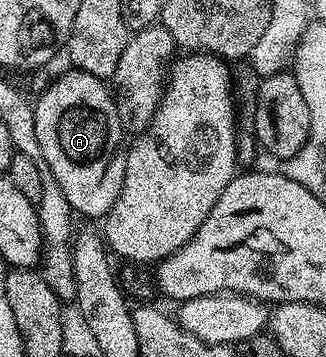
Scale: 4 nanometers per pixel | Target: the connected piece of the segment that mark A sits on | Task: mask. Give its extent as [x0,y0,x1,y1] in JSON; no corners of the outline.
[34,69,126,219]

